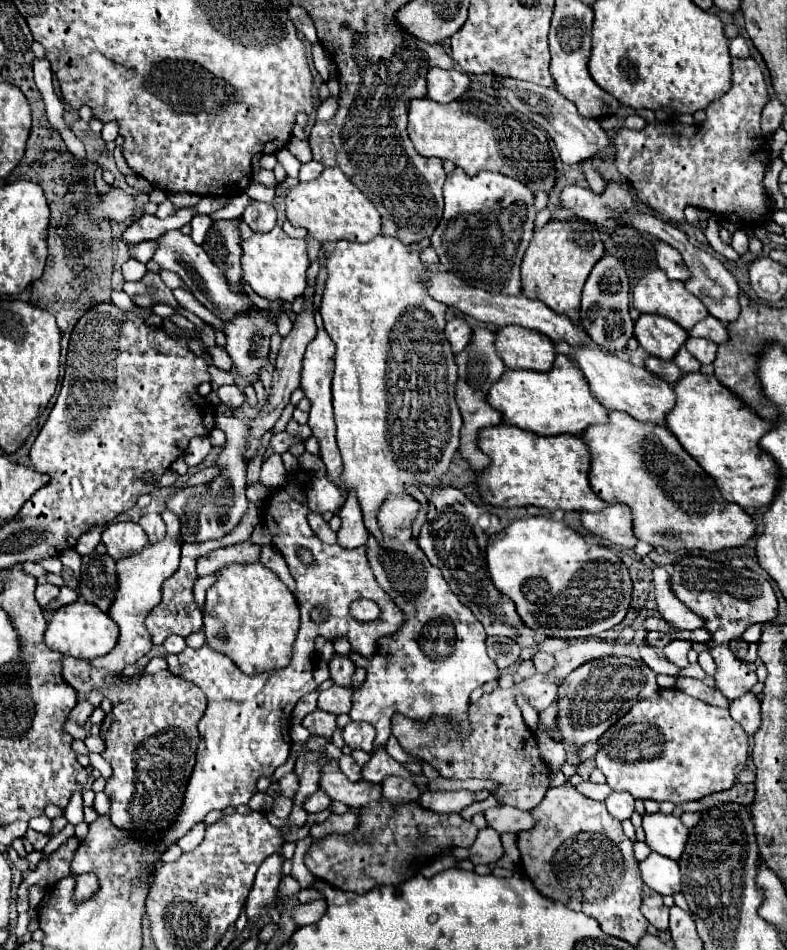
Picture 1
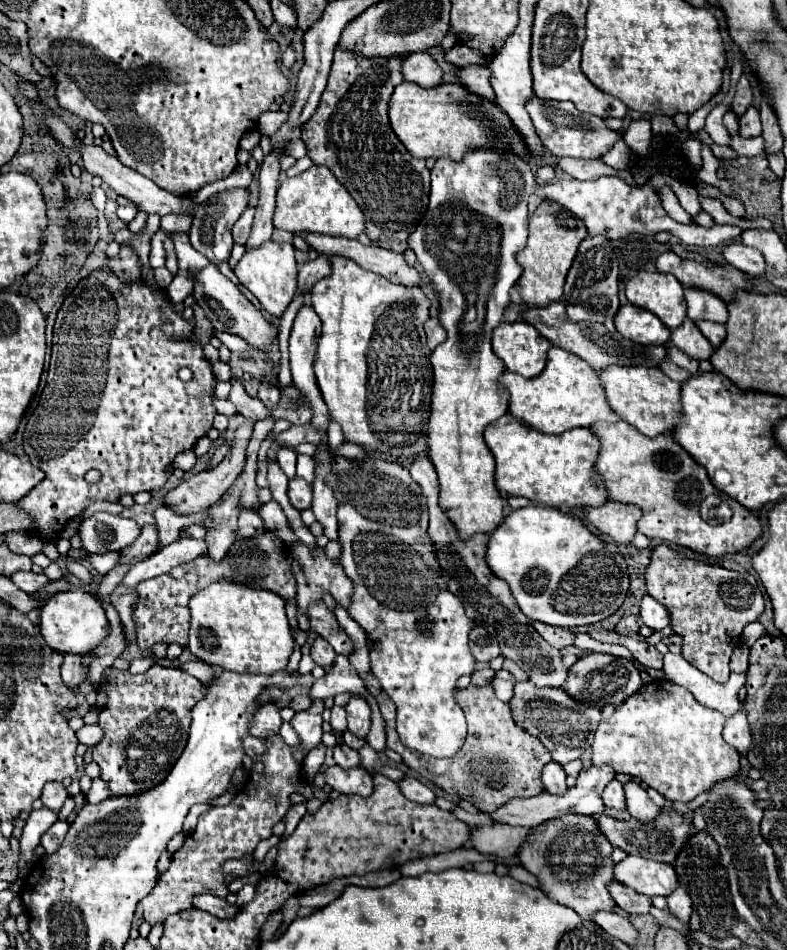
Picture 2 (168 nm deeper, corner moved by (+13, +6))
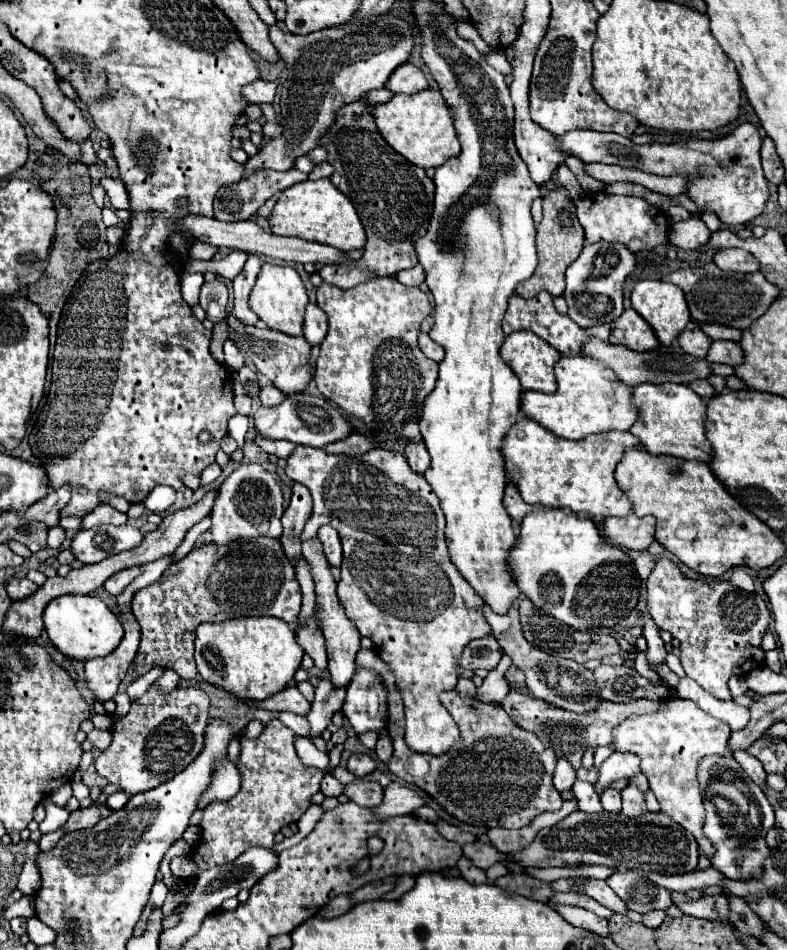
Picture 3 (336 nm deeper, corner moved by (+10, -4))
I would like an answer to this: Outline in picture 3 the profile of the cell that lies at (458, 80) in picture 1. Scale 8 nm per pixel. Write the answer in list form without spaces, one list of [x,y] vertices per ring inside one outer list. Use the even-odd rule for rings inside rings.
[[[403,63],[393,71],[385,87],[393,93],[419,93],[423,89],[429,89],[429,83],[419,67],[415,67],[413,63]]]

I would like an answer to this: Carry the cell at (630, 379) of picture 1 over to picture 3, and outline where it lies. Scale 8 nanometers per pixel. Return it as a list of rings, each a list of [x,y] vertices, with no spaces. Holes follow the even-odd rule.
[[[641,383],[633,387],[633,405],[639,417],[629,431],[641,441],[641,445],[649,453],[675,455],[681,459],[697,459],[705,463],[711,459],[711,445],[705,439],[705,429],[703,429],[705,401],[699,399],[699,395],[691,391],[687,385]]]

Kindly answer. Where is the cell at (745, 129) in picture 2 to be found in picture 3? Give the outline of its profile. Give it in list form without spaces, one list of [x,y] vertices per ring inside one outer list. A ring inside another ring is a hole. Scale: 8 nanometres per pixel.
[[[741,123],[731,135],[717,141],[685,141],[685,143],[651,143],[635,145],[629,137],[617,133],[597,133],[589,129],[573,129],[557,139],[563,153],[579,157],[583,163],[615,163],[625,167],[639,167],[653,175],[677,175],[689,173],[687,195],[699,205],[699,211],[711,209],[727,225],[749,223],[763,213],[769,197],[767,181],[761,169],[761,135],[753,123]],[[703,169],[703,177],[695,177],[693,171]]]

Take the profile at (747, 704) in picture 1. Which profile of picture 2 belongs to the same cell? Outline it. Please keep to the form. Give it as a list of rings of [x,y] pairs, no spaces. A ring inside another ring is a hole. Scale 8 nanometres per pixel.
[[[738,711],[738,715],[726,721],[722,735],[740,755],[748,755],[752,747],[752,735],[750,735],[750,727],[748,727],[748,719],[744,711]]]

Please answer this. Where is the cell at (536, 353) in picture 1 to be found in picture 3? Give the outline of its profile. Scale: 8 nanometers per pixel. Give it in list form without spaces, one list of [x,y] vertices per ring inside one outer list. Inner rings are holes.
[[[515,331],[505,337],[501,359],[519,377],[523,389],[553,393],[557,389],[553,365],[559,361],[559,351],[531,331]]]

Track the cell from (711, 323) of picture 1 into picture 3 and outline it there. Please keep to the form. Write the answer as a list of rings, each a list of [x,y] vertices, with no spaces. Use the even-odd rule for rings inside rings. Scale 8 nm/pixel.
[[[719,339],[719,341],[713,341],[713,345],[707,353],[707,359],[715,361],[715,363],[727,363],[727,365],[735,367],[737,363],[743,361],[743,349],[739,347],[739,343]]]

